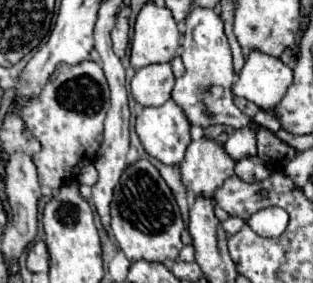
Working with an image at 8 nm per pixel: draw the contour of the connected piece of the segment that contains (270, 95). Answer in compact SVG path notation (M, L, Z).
M250 50L238 80L234 82L234 94L254 102L266 112L274 112L290 84L292 70L280 58L260 50Z

